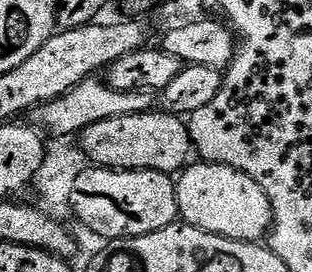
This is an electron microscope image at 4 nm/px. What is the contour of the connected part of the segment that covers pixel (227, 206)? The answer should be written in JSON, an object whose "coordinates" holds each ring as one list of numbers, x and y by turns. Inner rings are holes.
{"coordinates":[[192,163,182,169,175,193,182,223,230,240,259,242,270,233,273,221,269,198,265,190,261,190,261,186,241,170,224,164]]}

